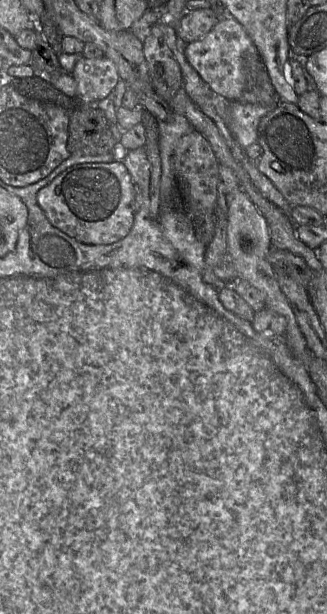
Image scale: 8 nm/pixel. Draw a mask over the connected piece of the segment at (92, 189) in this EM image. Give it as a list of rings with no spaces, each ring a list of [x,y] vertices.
[[[122,161],[75,164],[37,193],[37,203],[49,222],[85,244],[111,244],[124,238],[134,221],[135,183]]]

